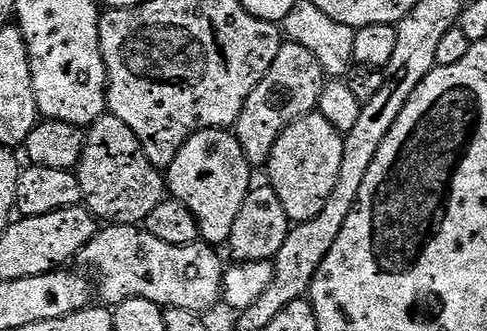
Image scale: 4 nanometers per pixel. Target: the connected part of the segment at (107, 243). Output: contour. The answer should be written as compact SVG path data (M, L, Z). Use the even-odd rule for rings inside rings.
M108 224L79 252L78 260L84 261L97 278L98 296L100 293L108 306L140 297L169 309L188 309L203 315L206 309L218 306L223 296L225 261L215 253L206 243L174 245L157 239L146 227Z

